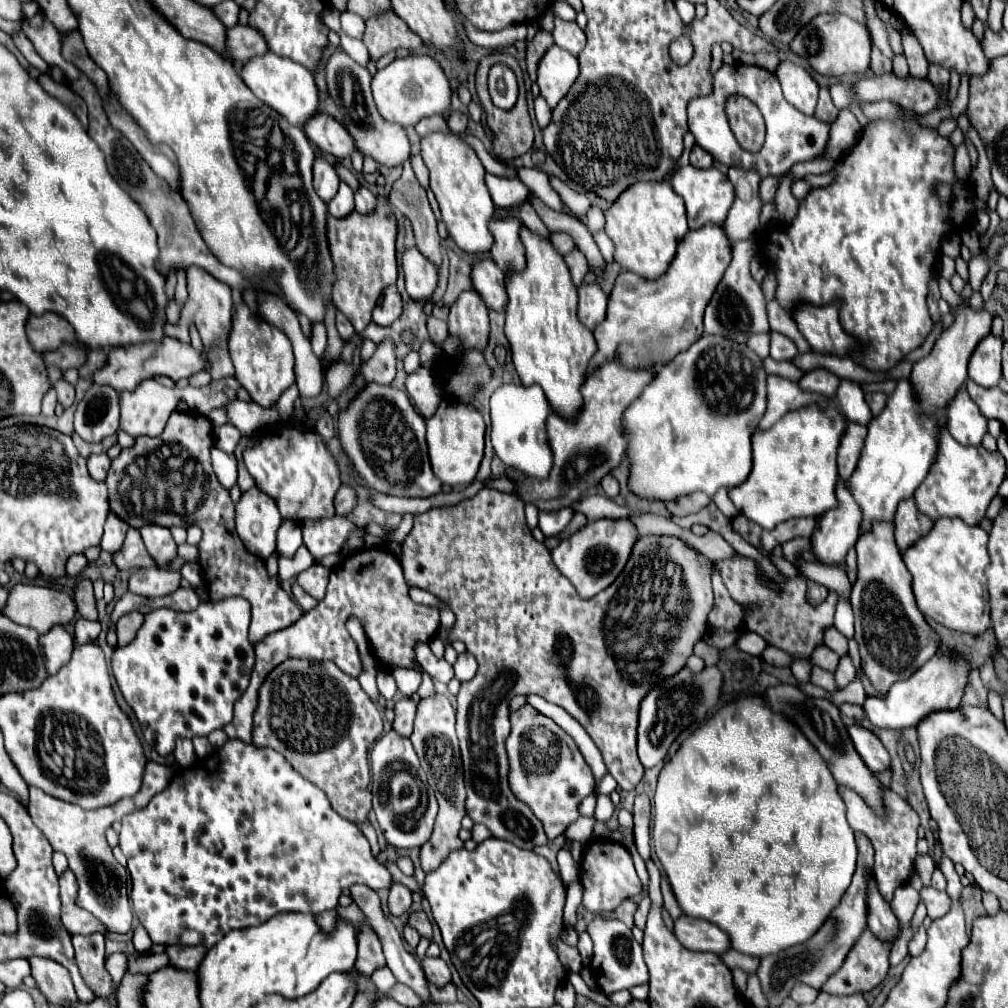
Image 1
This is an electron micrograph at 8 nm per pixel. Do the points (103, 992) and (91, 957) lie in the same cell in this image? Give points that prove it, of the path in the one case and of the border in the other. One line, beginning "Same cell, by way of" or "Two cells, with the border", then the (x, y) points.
Same cell, by way of (94, 976)

